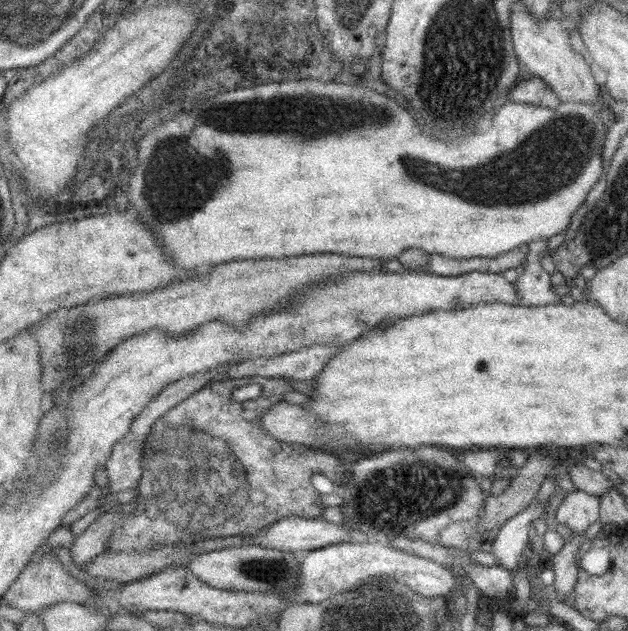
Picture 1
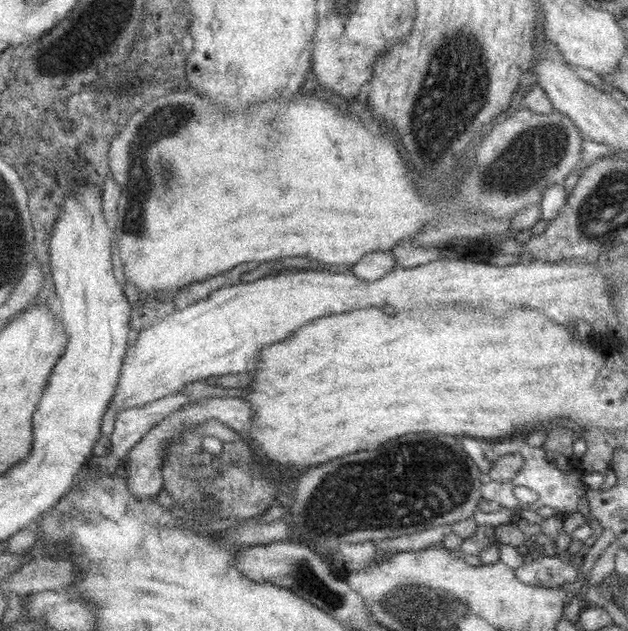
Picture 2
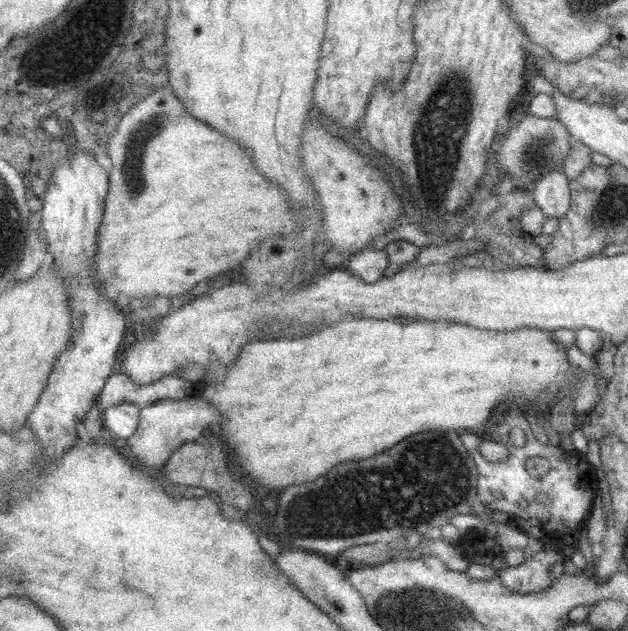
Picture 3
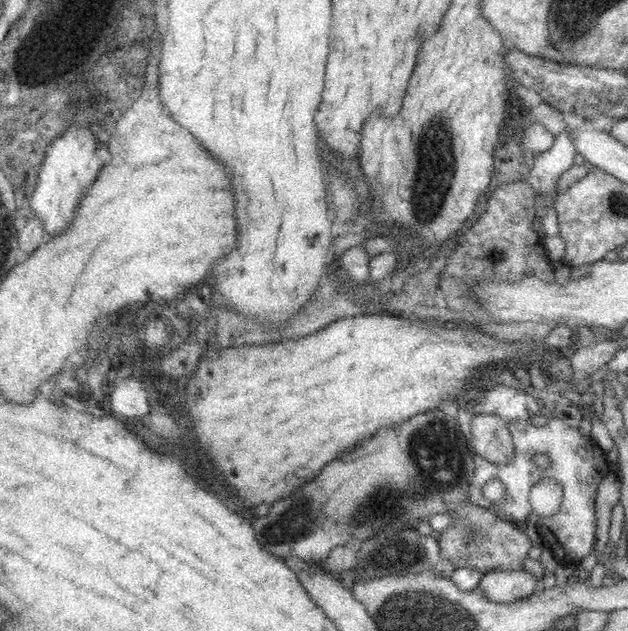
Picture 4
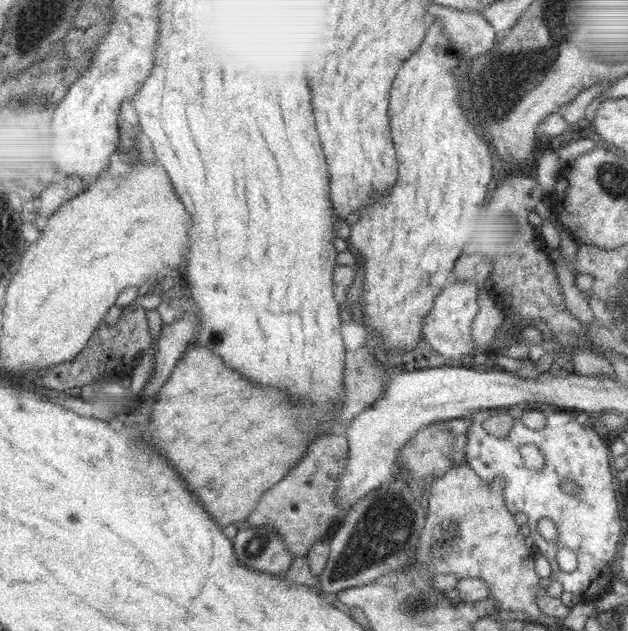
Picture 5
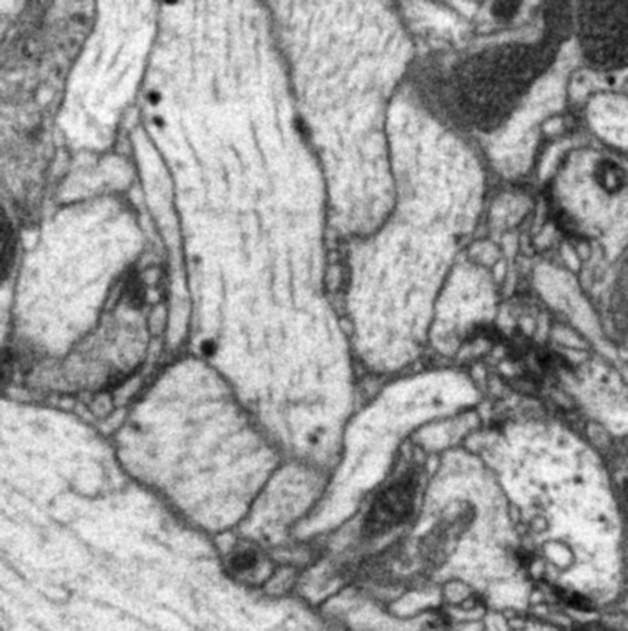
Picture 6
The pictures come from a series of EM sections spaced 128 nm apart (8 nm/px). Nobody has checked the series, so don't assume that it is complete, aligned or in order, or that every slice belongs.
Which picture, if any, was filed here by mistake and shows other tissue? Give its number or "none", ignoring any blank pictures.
none

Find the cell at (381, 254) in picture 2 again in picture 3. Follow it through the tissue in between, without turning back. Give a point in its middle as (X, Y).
(371, 264)

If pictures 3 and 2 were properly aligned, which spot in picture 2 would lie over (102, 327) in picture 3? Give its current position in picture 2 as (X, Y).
(107, 335)

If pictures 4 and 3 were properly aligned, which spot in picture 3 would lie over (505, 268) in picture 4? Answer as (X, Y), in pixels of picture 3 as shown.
(506, 267)

